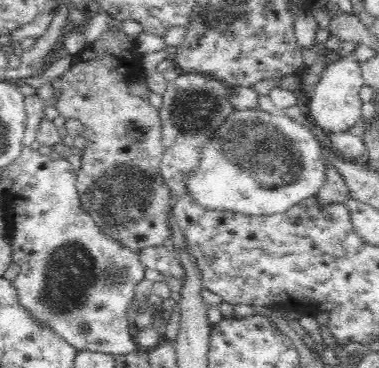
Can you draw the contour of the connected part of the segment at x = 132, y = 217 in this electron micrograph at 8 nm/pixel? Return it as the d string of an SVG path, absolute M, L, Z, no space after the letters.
M110 28L97 42L87 45L85 53L78 53L72 56L71 69L61 77L51 82L54 89L54 95L57 97L57 102L54 104L57 111L59 111L61 117L65 119L79 119L85 130L80 134L87 140L87 146L83 150L81 156L81 167L76 171L76 189L80 194L80 209L85 211L96 223L96 227L104 235L108 235L118 241L121 245L128 247L133 251L138 251L144 247L163 246L163 242L170 238L172 234L171 228L168 224L168 215L171 214L171 196L169 194L170 189L167 187L167 183L164 182L162 174L160 173L160 162L164 155L164 147L162 146L162 127L161 118L159 117L159 110L155 108L150 102L149 98L143 98L141 96L129 94L127 91L127 85L132 78L141 76L144 77L144 70L146 68L143 65L143 56L136 50L136 38L129 37L123 31L113 30Z

